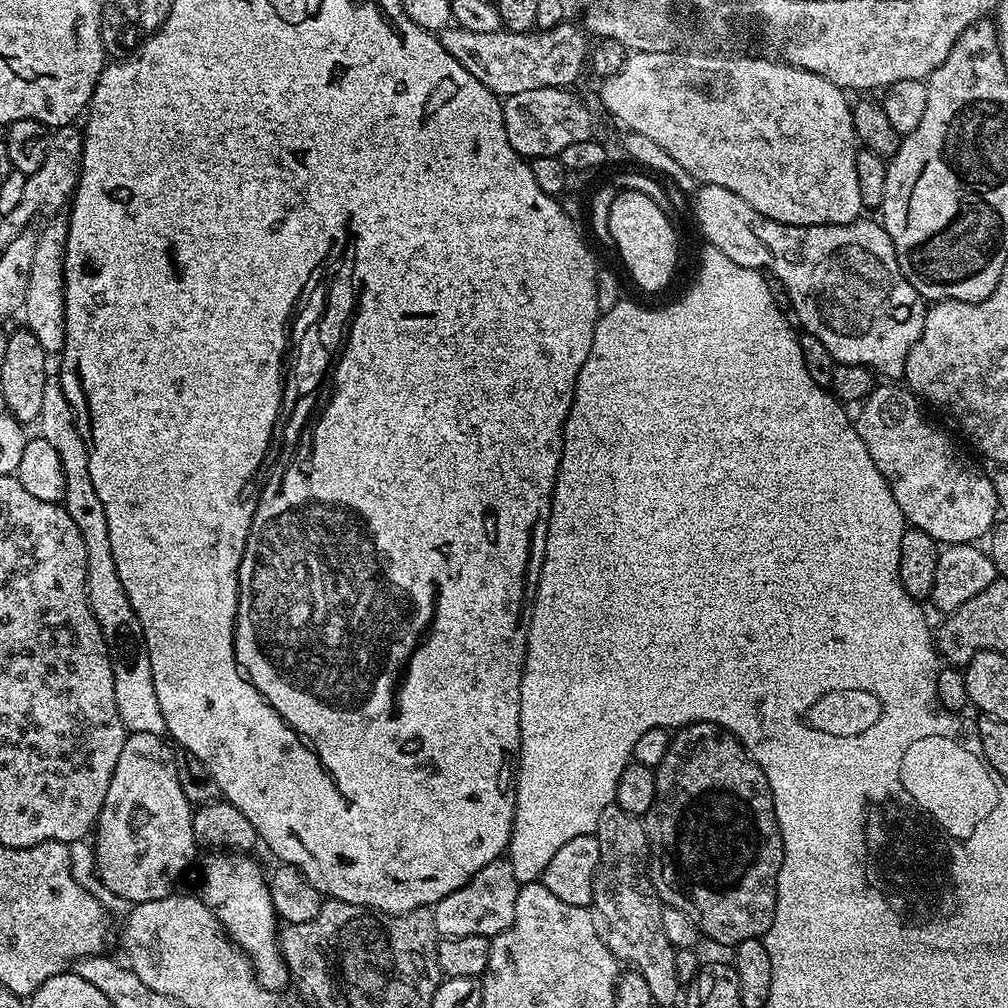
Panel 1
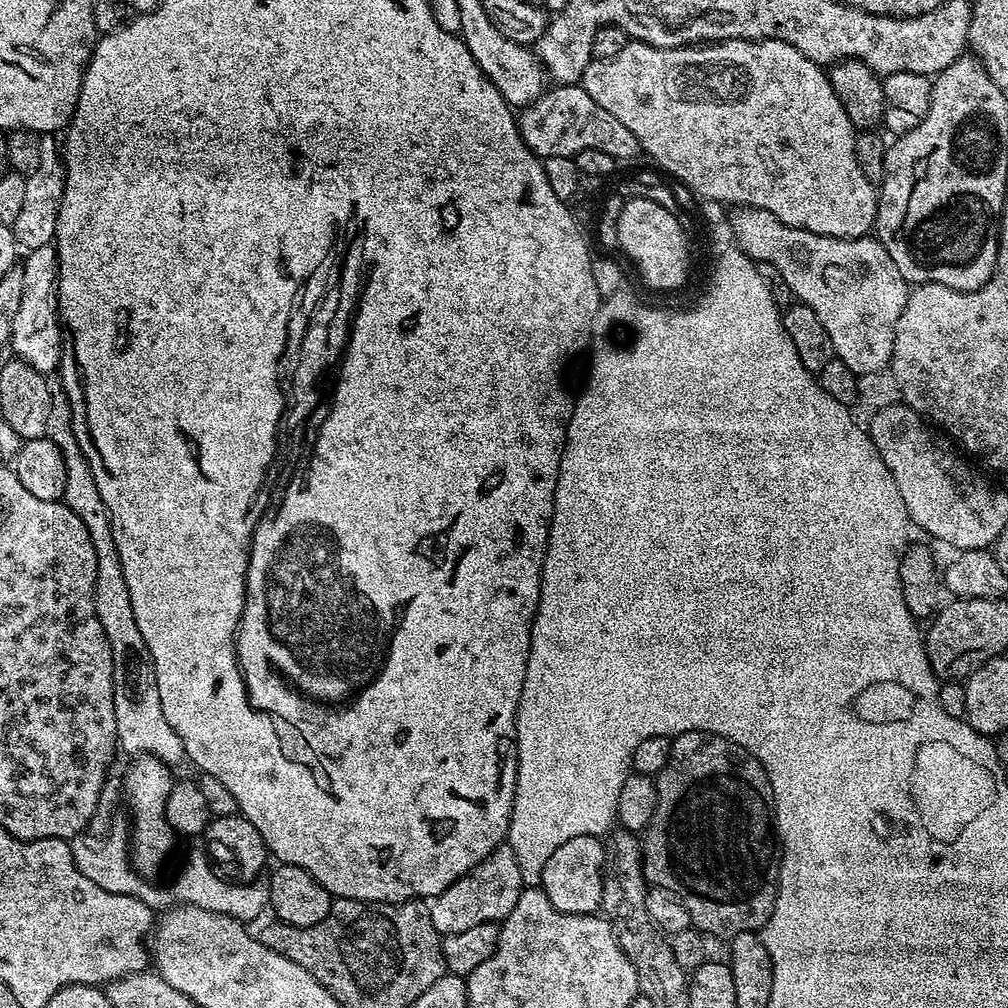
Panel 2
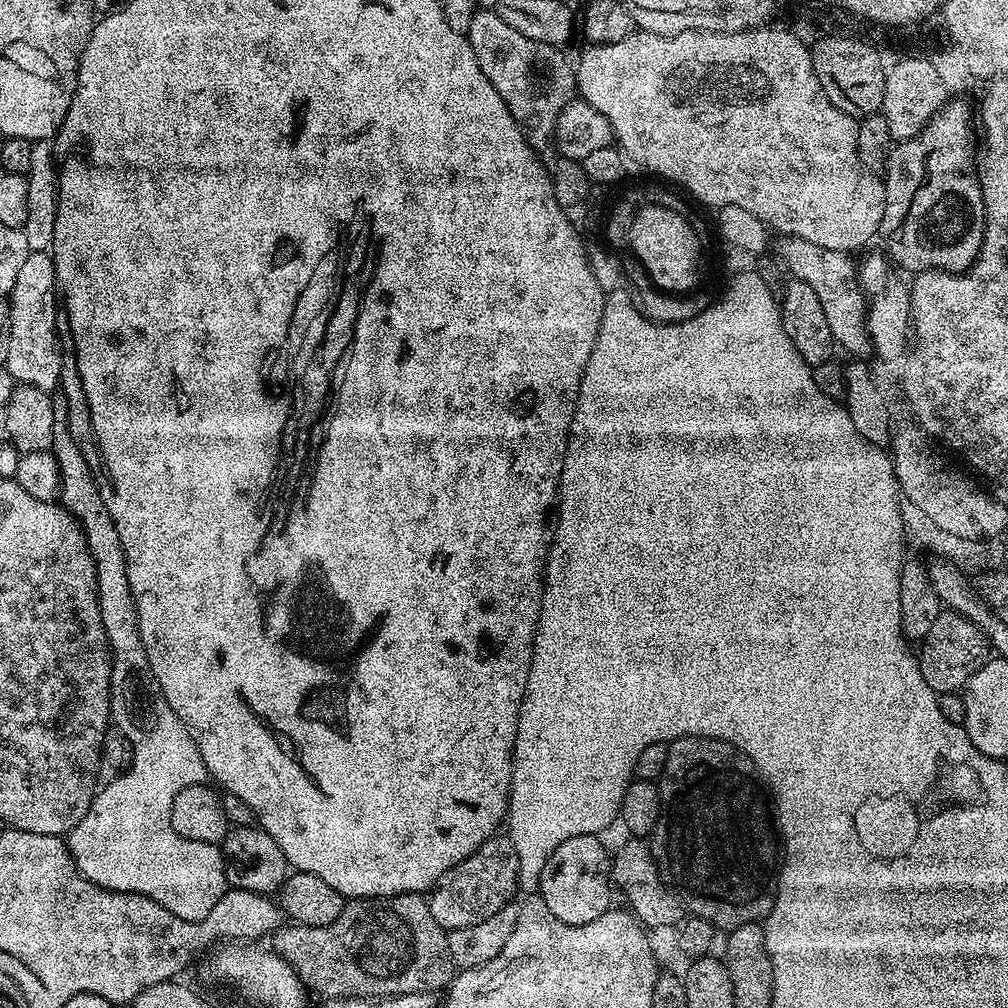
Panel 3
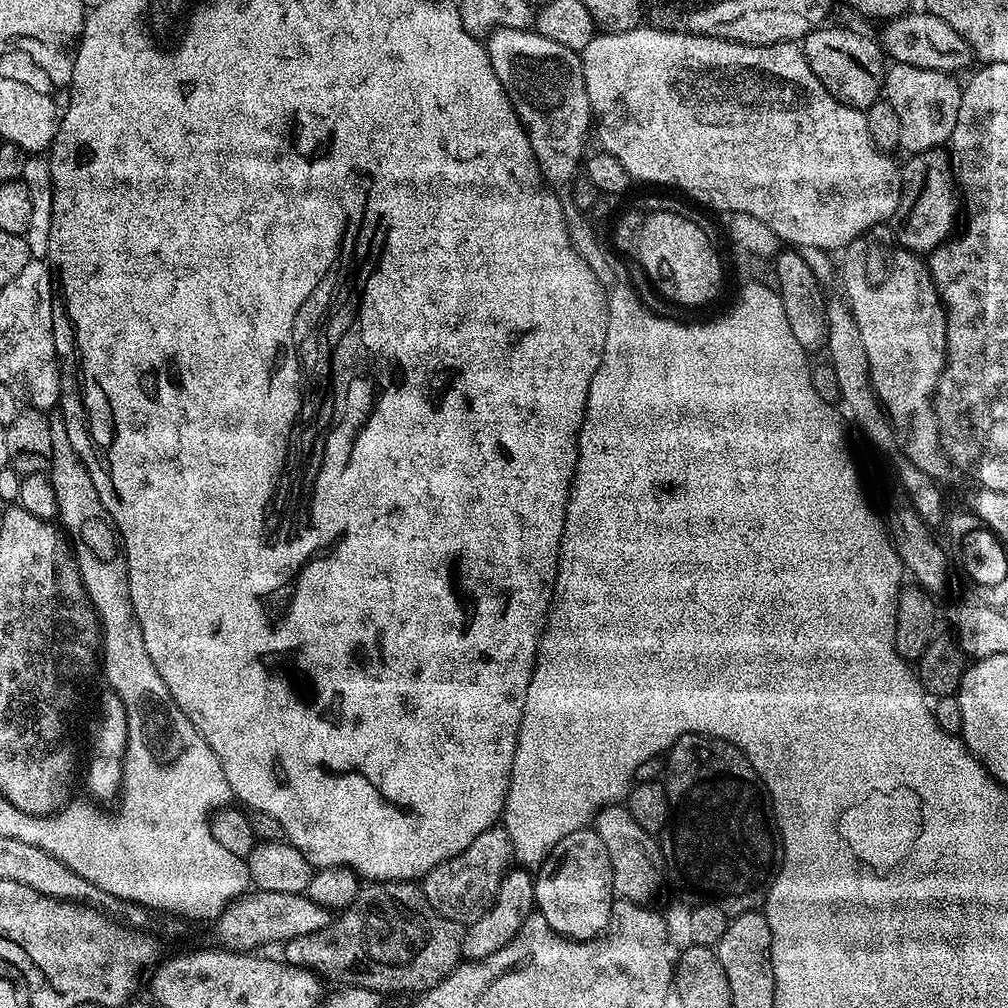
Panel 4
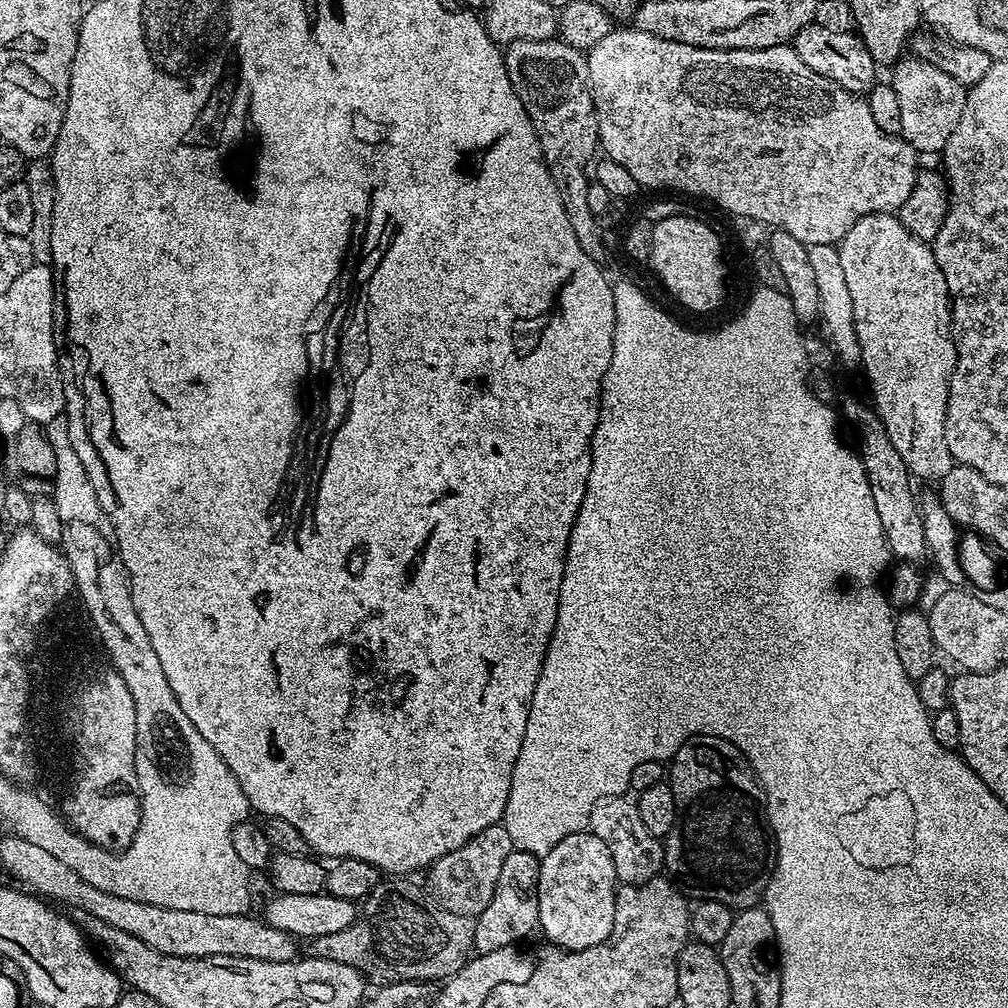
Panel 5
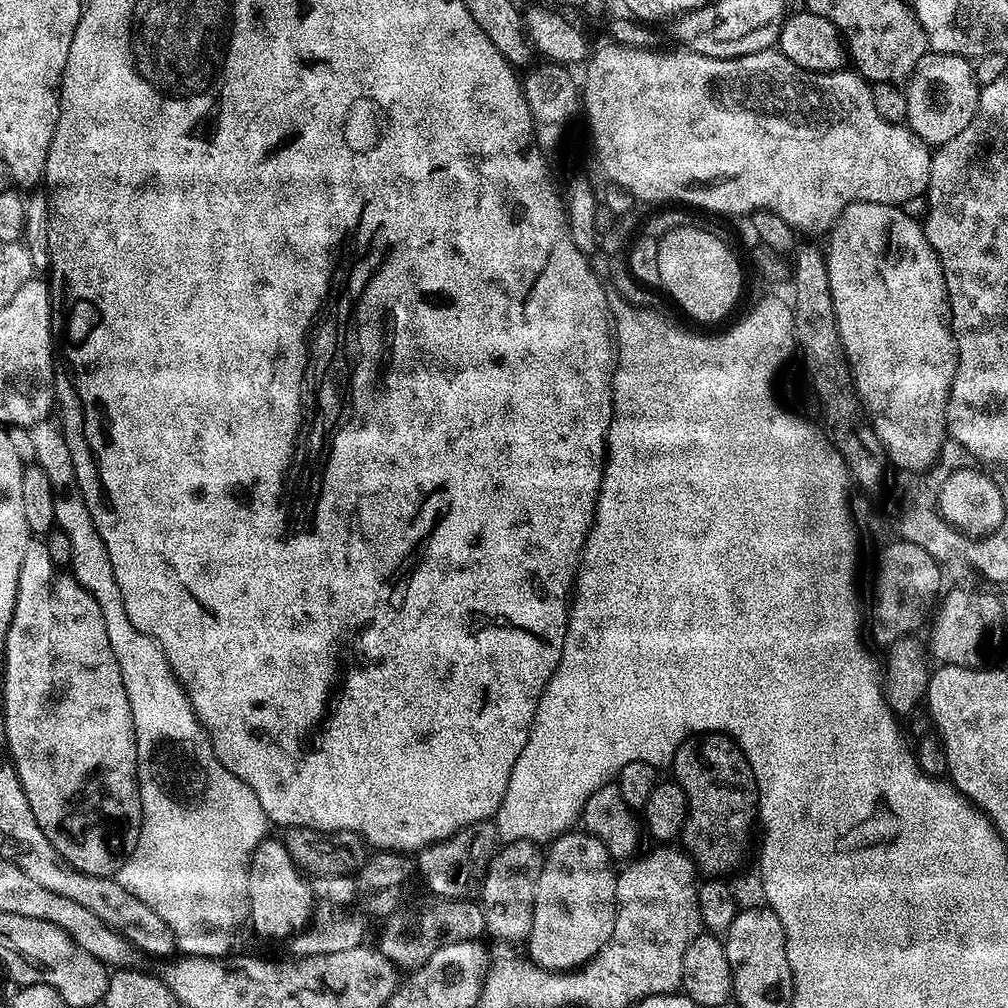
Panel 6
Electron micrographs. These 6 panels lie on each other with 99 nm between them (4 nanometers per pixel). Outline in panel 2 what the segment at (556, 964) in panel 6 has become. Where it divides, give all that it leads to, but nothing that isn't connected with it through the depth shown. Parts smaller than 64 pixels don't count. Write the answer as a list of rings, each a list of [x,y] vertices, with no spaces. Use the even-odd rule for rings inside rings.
[[[599,836],[570,838],[570,842],[562,842],[562,846],[558,846],[554,854],[550,854],[546,866],[542,866],[542,878],[539,882],[539,887],[544,889],[546,898],[550,898],[554,910],[579,916],[599,913],[604,885],[605,859],[606,844]]]

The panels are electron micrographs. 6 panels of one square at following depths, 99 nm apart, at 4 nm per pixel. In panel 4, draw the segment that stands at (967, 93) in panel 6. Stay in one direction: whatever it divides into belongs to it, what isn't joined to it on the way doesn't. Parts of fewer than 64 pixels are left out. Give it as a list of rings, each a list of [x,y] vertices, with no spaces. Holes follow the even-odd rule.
[[[893,63],[884,73],[883,95],[898,114],[900,148],[908,154],[925,152],[947,145],[952,139],[954,122],[958,122],[961,85],[947,72],[926,70],[918,66]]]

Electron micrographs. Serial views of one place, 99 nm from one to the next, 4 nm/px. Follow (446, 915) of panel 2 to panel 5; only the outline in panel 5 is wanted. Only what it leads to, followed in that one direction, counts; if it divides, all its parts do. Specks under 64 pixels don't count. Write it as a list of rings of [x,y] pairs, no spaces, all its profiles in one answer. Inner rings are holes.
[[[503,823],[486,826],[486,830],[474,834],[466,846],[458,846],[458,850],[438,858],[430,865],[426,875],[431,899],[450,914],[473,918],[480,916],[482,910],[490,906],[490,898],[494,898],[494,886],[498,886],[498,878],[502,874],[502,866],[513,850],[512,839],[510,834],[506,834]]]

